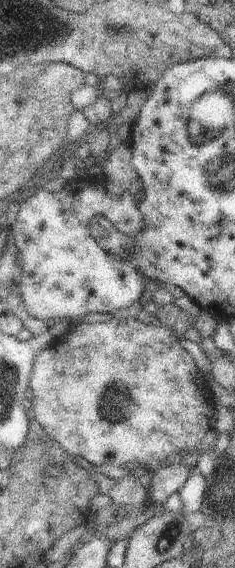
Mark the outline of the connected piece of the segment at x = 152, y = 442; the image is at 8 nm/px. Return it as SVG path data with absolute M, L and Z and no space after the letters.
M132 317L132 319L114 319L110 323L84 323L76 322L76 329L62 339L62 343L56 343L48 349L40 351L36 356L31 383L28 390L28 398L30 407L28 407L28 415L31 419L32 435L41 435L43 437L51 437L58 442L69 453L74 456L82 455L91 462L96 469L103 470L108 466L126 465L126 467L146 467L154 472L156 469L169 465L178 459L185 457L186 454L193 452L202 453L202 446L207 434L214 429L212 426L214 415L217 411L218 403L214 400L214 393L211 391L209 377L205 376L198 369L196 359L190 351L186 351L186 347L178 341L178 334L175 330L168 327L154 327L154 325L146 325L144 321Z

